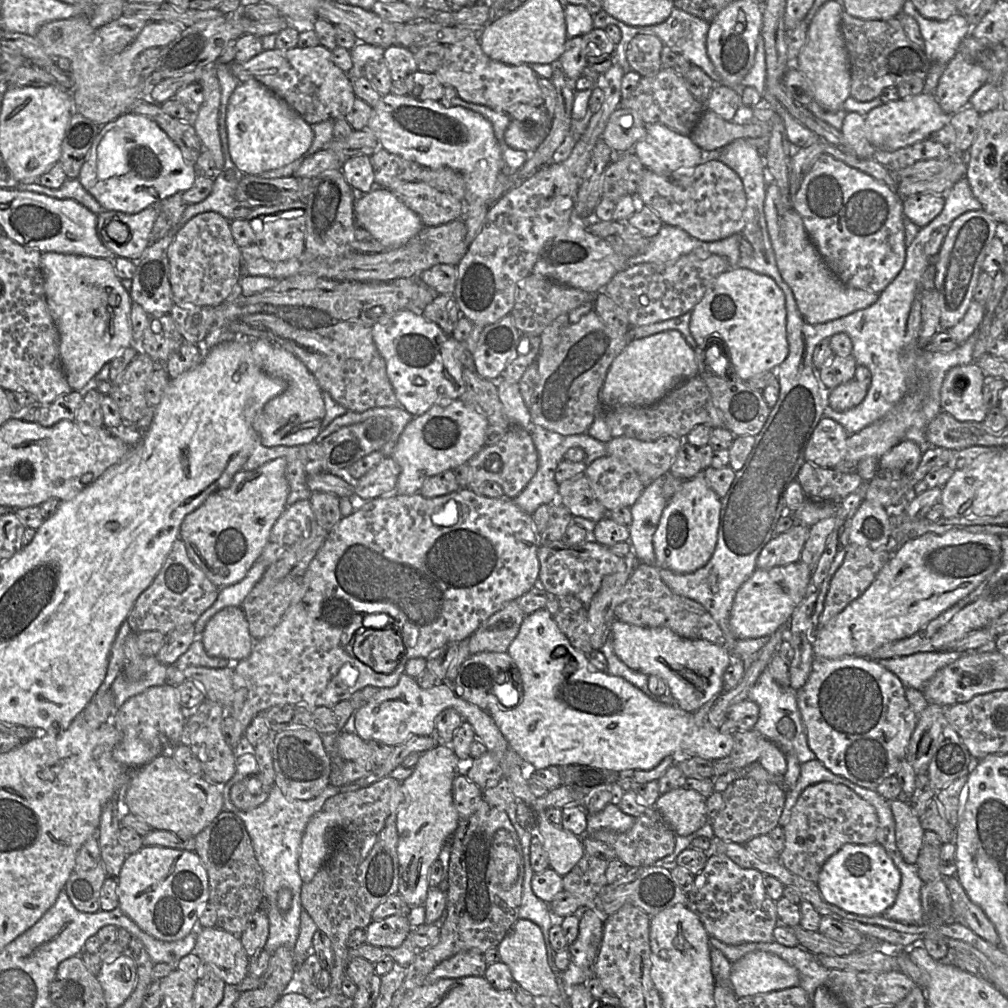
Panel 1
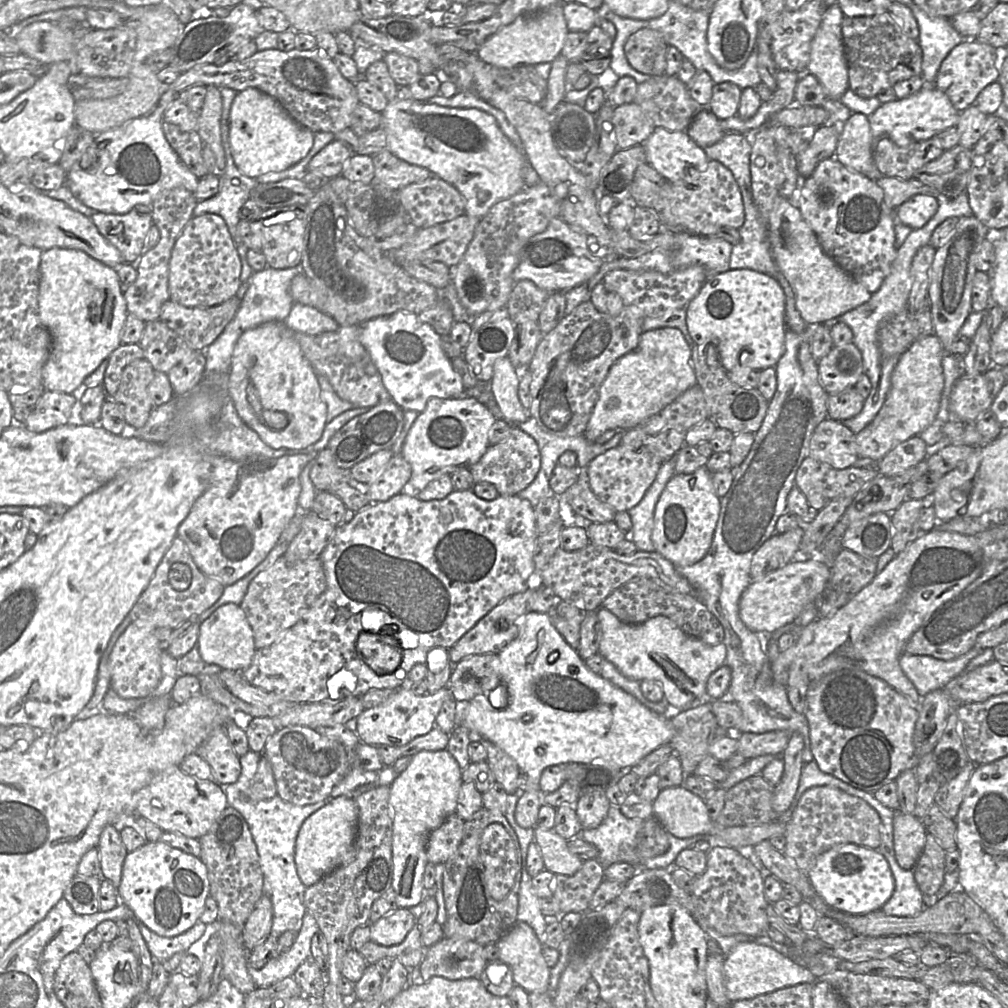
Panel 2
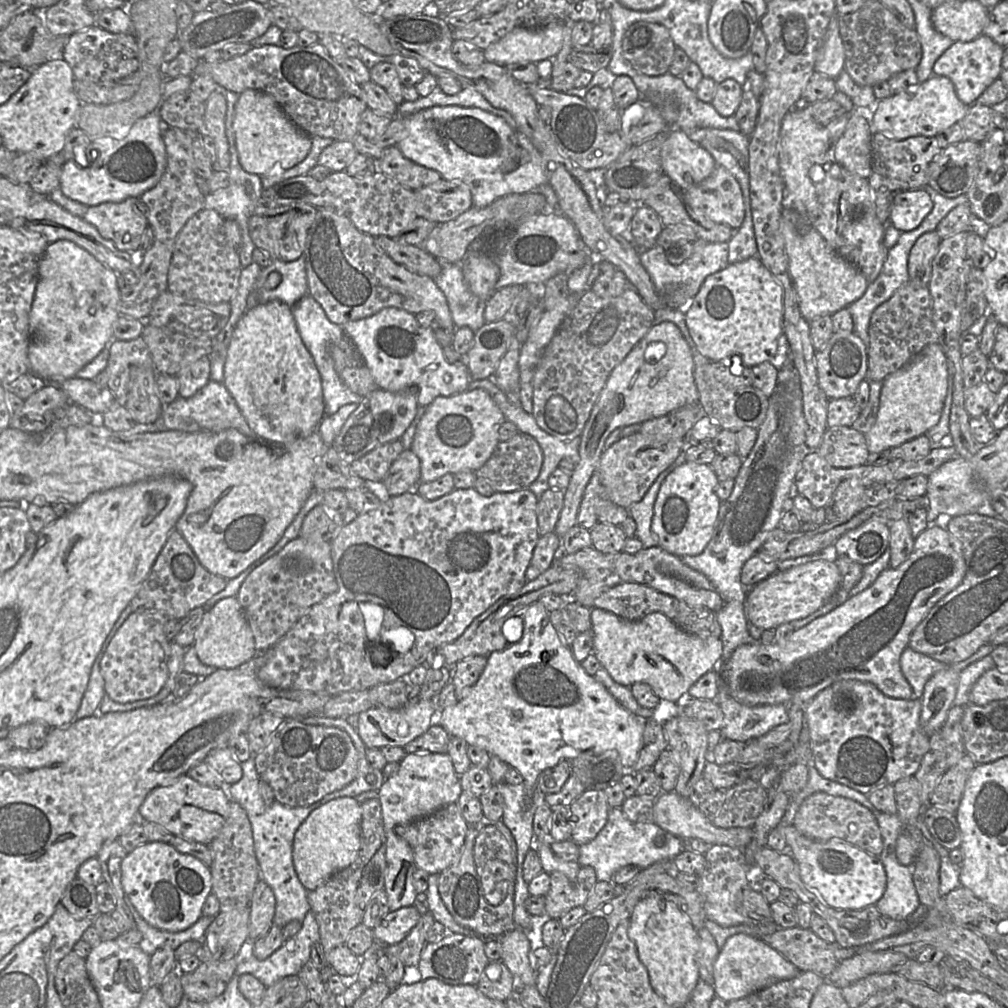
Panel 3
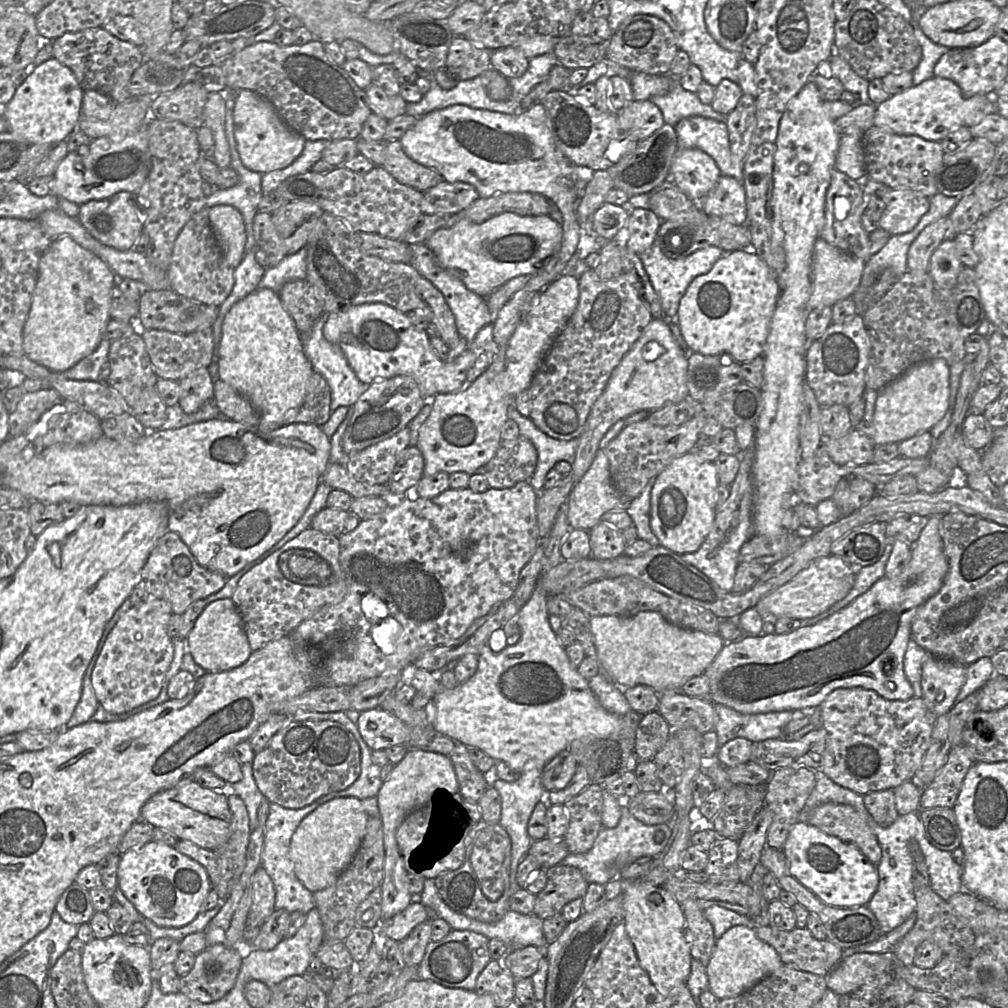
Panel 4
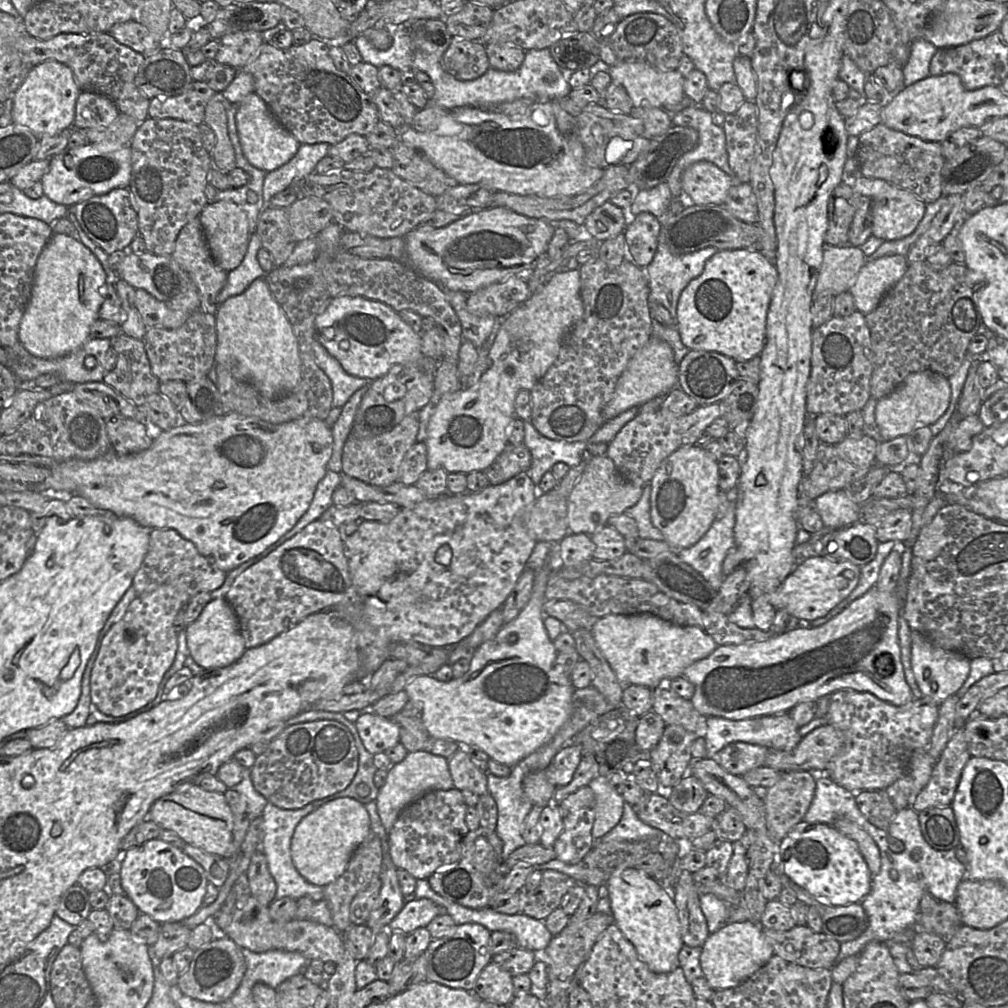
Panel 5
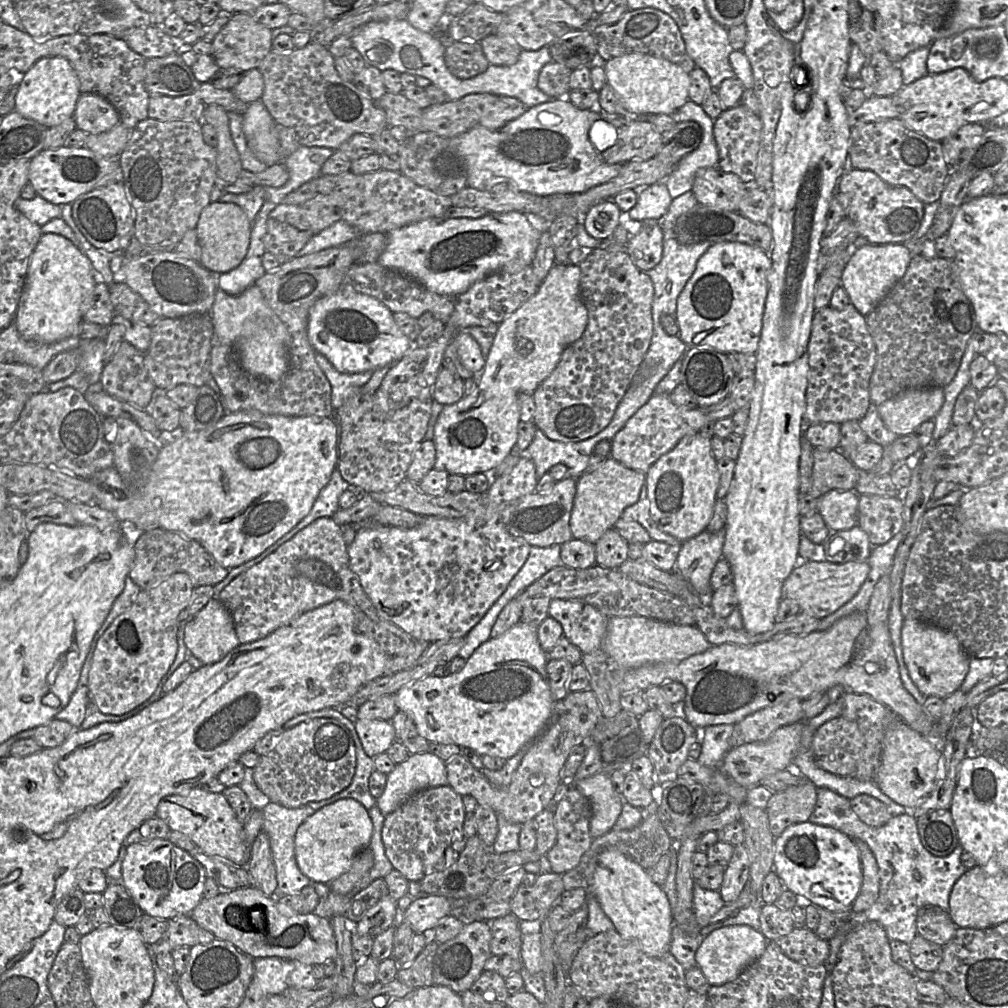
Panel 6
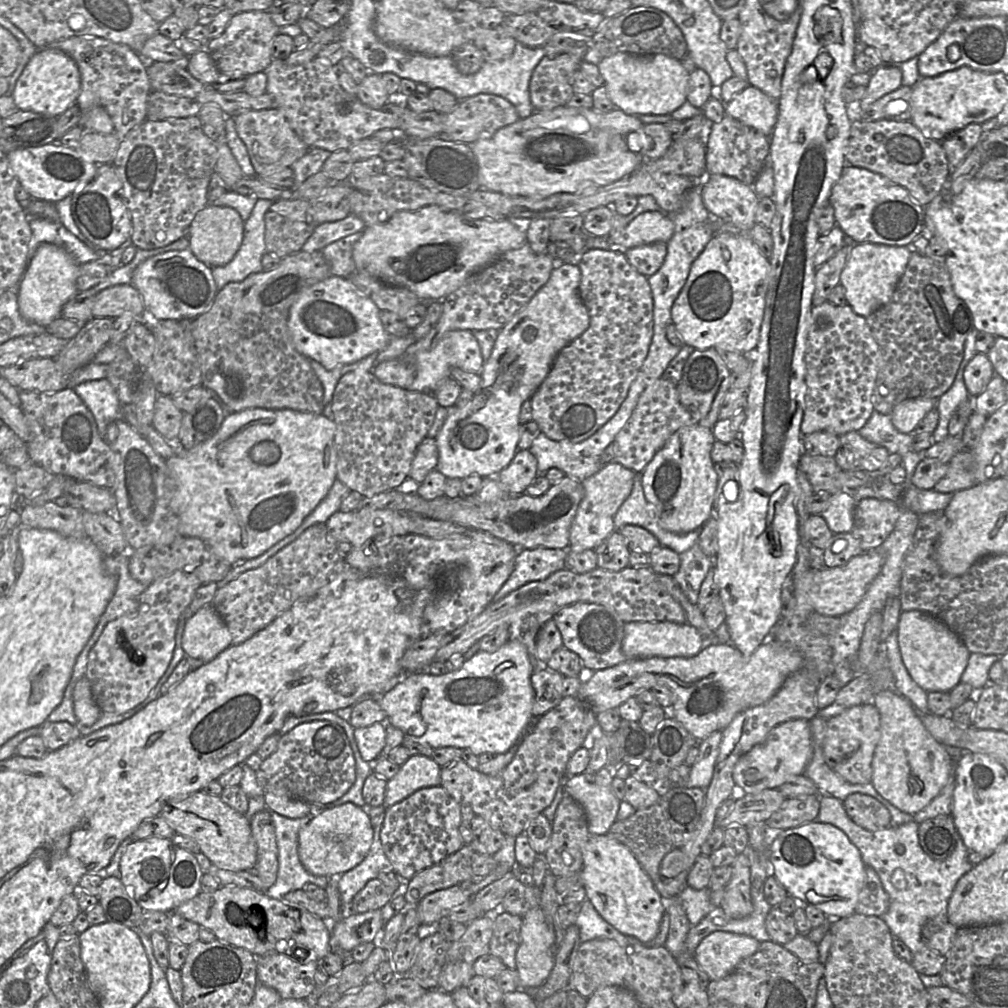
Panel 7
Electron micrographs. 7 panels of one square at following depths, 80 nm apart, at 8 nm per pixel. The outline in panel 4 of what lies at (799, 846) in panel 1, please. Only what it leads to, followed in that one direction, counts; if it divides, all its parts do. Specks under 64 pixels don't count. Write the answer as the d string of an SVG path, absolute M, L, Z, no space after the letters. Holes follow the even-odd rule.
M825 803L817 807L807 822L822 832L854 844L873 864L879 864L882 850L862 815L852 806Z

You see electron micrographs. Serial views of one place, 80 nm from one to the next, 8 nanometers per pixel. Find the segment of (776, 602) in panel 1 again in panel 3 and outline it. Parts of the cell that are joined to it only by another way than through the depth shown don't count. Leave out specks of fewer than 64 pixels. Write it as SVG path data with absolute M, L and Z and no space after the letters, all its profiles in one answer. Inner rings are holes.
M835 559L813 560L776 571L748 591L744 603L746 619L757 627L767 630L805 618L829 601L837 592L840 581L841 576Z

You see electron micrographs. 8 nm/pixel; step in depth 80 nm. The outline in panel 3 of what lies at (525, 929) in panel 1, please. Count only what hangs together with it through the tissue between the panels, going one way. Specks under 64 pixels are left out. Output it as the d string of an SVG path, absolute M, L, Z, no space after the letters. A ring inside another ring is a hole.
M515 927L496 939L498 939L501 945L501 960L515 977L517 985L535 986L538 971L534 970L530 965L529 952L532 950L532 948L526 932L519 927Z

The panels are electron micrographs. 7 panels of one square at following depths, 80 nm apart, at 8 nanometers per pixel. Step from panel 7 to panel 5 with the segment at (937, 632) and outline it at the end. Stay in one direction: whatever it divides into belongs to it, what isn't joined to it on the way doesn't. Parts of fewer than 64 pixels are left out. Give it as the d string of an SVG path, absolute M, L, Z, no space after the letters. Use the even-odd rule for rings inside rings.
M912 630L911 667L923 696L940 705L948 697L955 695L966 681L970 672L970 659L959 652L940 648L920 632Z

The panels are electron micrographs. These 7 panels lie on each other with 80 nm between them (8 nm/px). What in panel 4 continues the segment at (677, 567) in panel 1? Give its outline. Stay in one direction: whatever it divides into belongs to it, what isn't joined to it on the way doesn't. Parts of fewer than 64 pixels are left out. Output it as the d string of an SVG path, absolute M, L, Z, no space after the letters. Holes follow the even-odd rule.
M693 452L676 458L657 477L651 491L650 527L660 545L682 555L697 551L711 531L716 517L718 471L714 461L707 461Z

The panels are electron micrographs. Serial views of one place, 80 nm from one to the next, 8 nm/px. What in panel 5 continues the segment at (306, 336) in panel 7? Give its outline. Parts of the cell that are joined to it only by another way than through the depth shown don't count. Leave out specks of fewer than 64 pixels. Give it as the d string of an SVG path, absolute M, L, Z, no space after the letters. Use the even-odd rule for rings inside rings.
M361 296L332 298L323 312L315 319L315 339L340 362L348 374L370 381L384 376L395 364L416 361L423 356L421 334L416 333L405 323L392 307Z

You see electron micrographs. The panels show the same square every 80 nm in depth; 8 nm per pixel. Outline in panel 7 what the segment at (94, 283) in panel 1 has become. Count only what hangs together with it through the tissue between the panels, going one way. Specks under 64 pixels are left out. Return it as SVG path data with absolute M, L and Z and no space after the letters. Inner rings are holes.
M50 243L41 244L18 284L18 306L23 318L47 326L61 317L63 306L78 293L76 281L79 268L80 264L62 247Z

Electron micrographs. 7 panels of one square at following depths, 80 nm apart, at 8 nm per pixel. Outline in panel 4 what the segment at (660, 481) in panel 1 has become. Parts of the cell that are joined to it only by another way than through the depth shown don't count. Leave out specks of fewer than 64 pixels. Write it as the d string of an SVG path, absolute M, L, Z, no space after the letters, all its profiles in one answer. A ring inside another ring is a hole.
M656 477L650 479L640 495L627 504L627 513L637 529L638 538L647 541L653 547L659 546L659 540L650 527L651 491Z

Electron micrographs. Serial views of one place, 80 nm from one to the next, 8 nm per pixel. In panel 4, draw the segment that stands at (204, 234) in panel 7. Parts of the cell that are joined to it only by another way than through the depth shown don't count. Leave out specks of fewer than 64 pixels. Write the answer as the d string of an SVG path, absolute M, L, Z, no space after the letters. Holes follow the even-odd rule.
M216 205L209 208L208 215L227 265L236 268L245 255L246 231L242 214L233 206Z

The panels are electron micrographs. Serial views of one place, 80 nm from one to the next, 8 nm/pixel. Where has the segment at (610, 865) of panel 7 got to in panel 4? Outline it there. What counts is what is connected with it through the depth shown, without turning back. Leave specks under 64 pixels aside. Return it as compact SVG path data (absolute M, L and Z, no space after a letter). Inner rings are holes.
M641 880L624 881L623 909L626 932L632 941L640 966L648 973L662 995L686 983L691 971L691 932L679 902L661 886Z

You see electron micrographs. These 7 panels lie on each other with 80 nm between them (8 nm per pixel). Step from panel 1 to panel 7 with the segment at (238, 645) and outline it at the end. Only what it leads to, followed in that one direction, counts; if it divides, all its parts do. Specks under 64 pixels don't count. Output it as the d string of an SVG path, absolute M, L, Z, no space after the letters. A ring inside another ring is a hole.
M211 604L201 607L184 625L182 648L192 658L209 662L231 645L231 633Z

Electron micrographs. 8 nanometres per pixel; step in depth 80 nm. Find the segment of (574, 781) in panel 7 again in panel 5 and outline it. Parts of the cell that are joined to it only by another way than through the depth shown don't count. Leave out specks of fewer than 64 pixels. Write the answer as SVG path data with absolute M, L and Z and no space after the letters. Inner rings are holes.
M598 776L588 786L593 790L596 800L596 815L592 836L599 841L608 834L621 820L625 800L610 783L609 777Z

